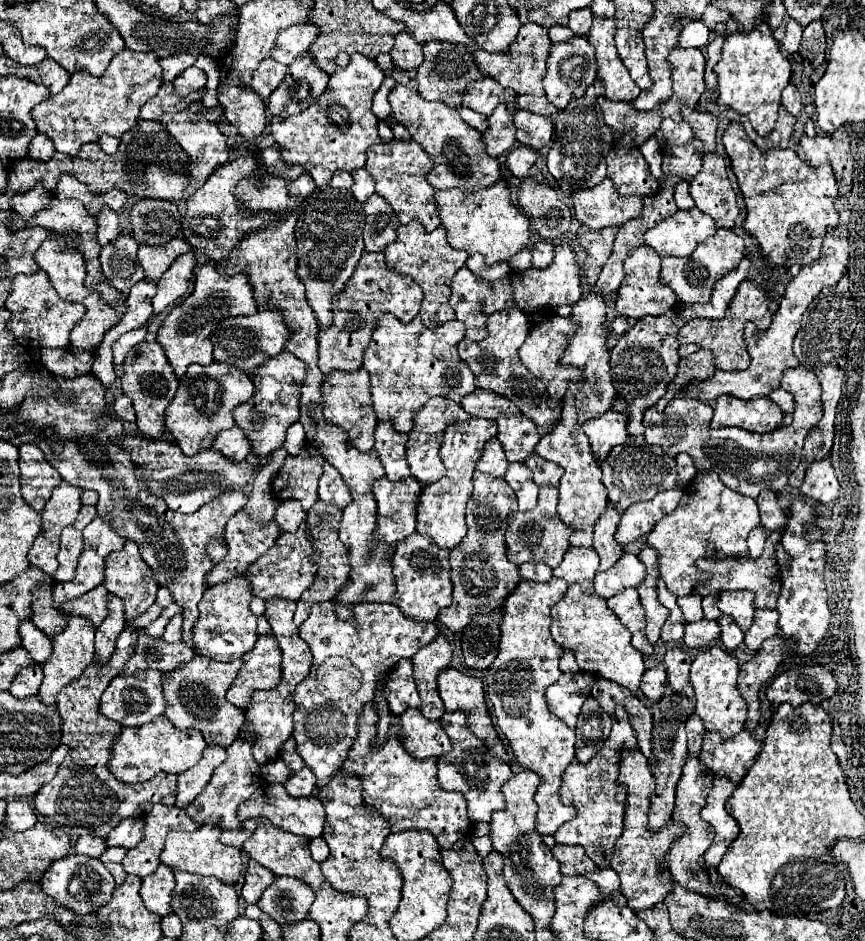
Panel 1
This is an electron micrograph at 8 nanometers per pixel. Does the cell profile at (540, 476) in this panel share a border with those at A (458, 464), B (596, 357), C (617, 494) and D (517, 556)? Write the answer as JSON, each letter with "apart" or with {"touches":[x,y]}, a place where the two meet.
{"A":"apart","B":{"touches":[555,463]},"C":"apart","D":{"touches":[549,485]}}

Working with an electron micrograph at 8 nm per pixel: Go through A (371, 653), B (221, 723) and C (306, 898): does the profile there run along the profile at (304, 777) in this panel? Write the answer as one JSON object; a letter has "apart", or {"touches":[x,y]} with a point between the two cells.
{"A":{"touches":[314,774]},"B":"apart","C":"apart"}

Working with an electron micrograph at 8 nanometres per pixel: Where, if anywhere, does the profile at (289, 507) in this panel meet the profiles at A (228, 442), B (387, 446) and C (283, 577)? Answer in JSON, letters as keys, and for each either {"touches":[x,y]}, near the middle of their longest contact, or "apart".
{"A":"apart","B":"apart","C":{"touches":[293,530]}}

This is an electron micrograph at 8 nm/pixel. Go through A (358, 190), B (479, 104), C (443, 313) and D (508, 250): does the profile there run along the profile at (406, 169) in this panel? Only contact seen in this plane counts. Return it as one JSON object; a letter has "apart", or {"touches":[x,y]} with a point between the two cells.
{"A":{"touches":[372,178]},"B":"apart","C":{"touches":[422,224]},"D":{"touches":[436,207]}}

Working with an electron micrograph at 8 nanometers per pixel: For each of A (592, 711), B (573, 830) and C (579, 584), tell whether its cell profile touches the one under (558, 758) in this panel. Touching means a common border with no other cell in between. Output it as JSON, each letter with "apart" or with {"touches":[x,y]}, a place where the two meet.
{"A":{"touches":[575,741]},"B":{"touches":[563,802]},"C":{"touches":[552,607]}}

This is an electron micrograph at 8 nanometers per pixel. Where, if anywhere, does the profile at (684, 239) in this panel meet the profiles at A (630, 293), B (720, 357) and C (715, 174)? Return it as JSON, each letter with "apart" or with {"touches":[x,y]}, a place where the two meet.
{"A":{"touches":[654,249]},"B":"apart","C":{"touches":[706,214]}}

